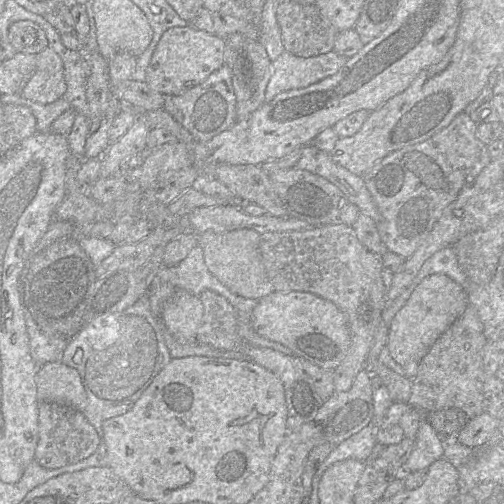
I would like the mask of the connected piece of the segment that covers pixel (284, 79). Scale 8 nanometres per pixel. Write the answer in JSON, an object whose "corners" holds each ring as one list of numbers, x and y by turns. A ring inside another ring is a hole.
{"corners":[[284,51,271,63,265,102,282,92,305,88,335,74,348,59,335,51,308,58]]}

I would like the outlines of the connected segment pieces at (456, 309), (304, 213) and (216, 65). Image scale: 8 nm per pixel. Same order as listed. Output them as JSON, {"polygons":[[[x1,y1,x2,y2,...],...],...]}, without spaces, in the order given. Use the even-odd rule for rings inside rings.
{"polygons":[[[429,275,416,285,406,304,393,318,386,342,391,357,403,368,406,377,415,377,430,347,468,305,467,291,446,275]],[[293,167,270,174,270,179,289,216,303,220,313,227,339,223,341,210,348,201,341,190,327,179]],[[191,25,168,29,160,38,146,72,146,84,162,96,178,96,206,80,225,65,225,38]]]}

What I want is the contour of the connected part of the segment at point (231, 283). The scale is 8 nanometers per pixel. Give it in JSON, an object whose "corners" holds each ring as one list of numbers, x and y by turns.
{"corners":[[240,229,224,233,206,231,194,234,203,250,204,262,209,272,231,292,251,299,261,299,274,292,260,256,258,232,252,229]]}

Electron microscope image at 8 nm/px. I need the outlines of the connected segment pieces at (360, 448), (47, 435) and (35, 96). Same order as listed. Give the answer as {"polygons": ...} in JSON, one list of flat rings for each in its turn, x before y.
{"polygons":[[[372,421,370,425,337,445,313,476,311,492,314,488,318,488,322,475,334,463,347,459,367,460,377,444,376,434,379,429,380,426,375,426]],[[53,402,39,403,38,430,34,461,47,469,61,468,86,459,95,452,100,443,97,431,82,411]],[[52,49,36,56,36,68,24,84,20,96,40,104,55,102,66,92,63,63]]]}

